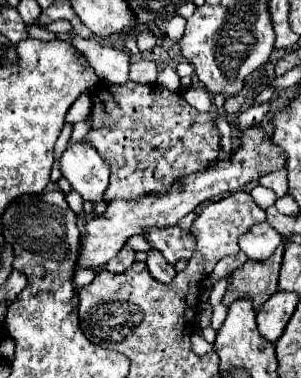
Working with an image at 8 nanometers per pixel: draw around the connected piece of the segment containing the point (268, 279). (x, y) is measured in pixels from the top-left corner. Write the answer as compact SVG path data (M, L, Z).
M285 246L277 248L277 252L265 262L245 262L241 268L231 272L227 292L223 296L223 304L231 306L237 298L251 296L253 306L261 308L261 304L277 290L277 276L283 260Z

